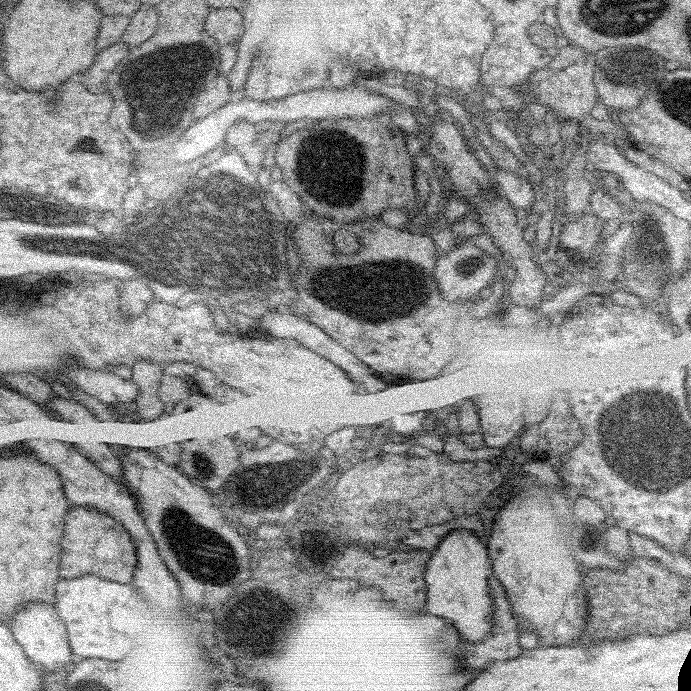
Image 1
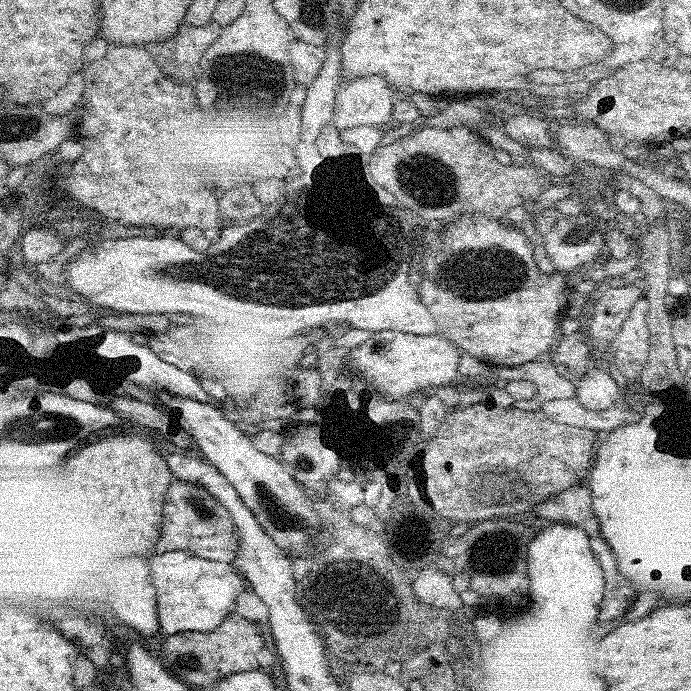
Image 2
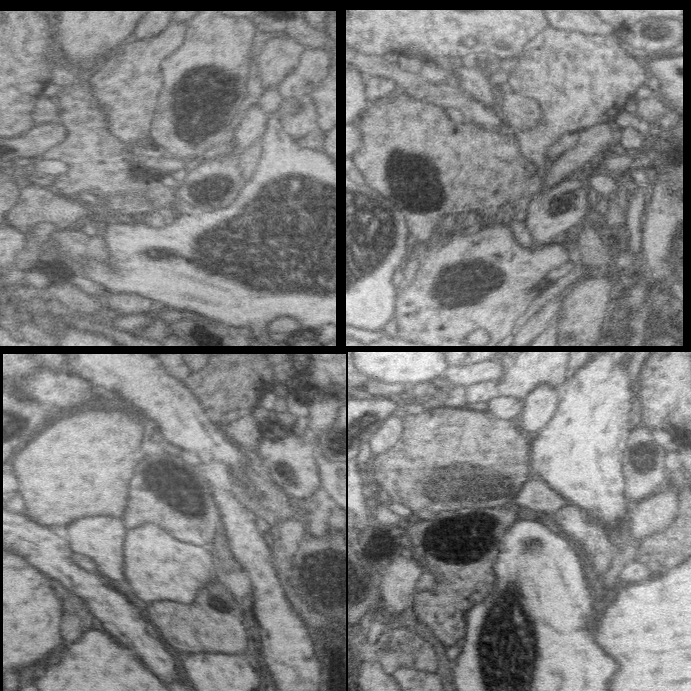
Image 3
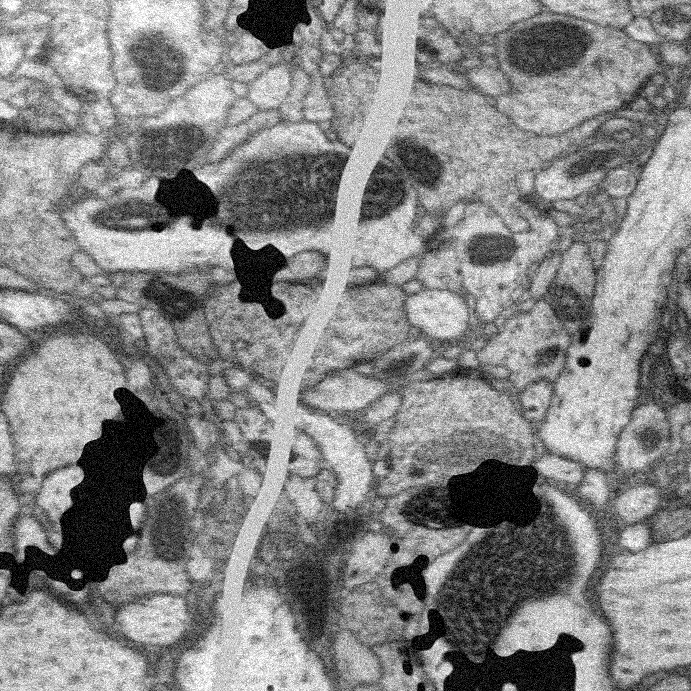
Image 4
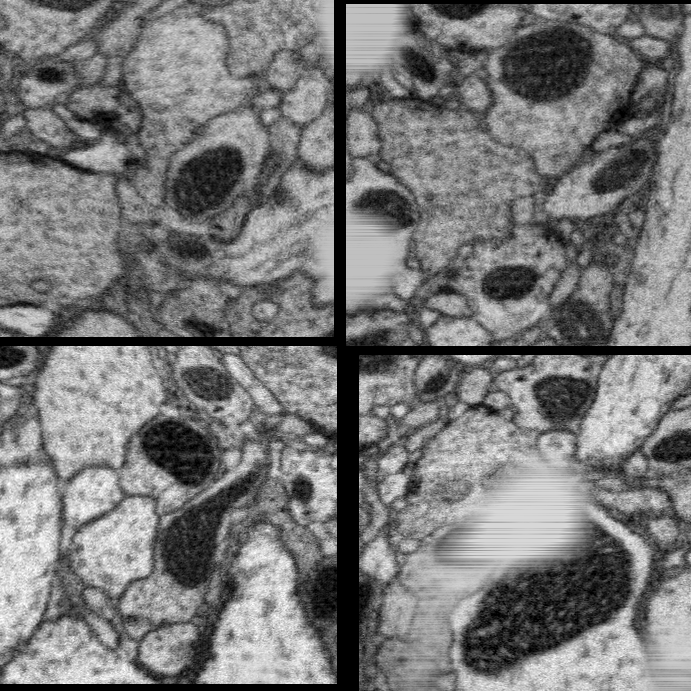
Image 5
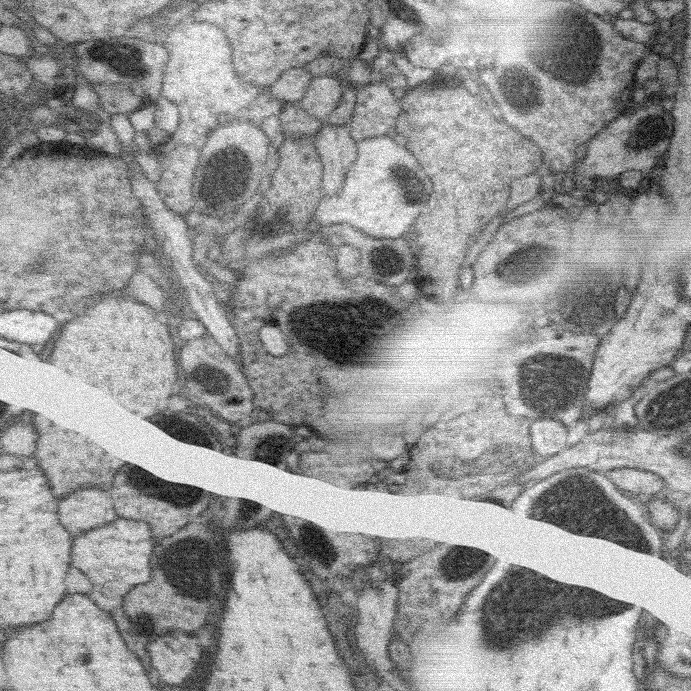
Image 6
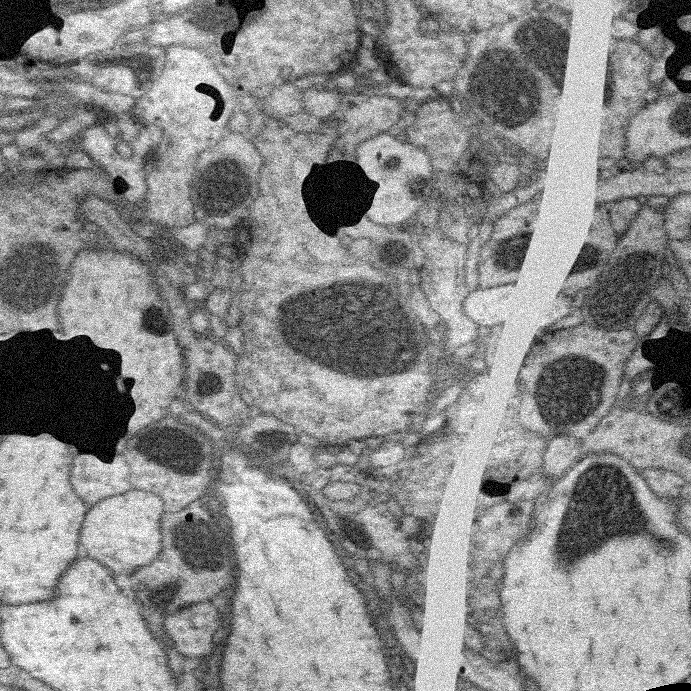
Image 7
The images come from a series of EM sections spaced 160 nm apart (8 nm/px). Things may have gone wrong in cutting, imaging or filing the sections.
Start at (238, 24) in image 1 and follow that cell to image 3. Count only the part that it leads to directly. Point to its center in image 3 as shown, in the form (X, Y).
(277, 57)

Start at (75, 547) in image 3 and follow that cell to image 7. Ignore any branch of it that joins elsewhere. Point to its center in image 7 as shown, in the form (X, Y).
(95, 476)

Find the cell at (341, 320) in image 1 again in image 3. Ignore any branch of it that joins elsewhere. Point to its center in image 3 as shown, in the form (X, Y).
(461, 286)

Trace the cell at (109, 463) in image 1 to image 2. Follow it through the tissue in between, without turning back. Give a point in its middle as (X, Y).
(148, 416)

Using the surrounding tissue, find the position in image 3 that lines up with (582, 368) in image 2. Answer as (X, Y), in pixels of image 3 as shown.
(534, 359)

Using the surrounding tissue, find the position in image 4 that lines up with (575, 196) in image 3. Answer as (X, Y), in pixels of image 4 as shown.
(573, 174)

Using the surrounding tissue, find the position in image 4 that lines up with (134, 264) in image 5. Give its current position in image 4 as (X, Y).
(95, 237)

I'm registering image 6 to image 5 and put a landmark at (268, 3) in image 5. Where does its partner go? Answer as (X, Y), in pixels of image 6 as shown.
(272, 2)

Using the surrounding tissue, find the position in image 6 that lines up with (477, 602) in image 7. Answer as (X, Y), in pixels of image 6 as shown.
(424, 636)

